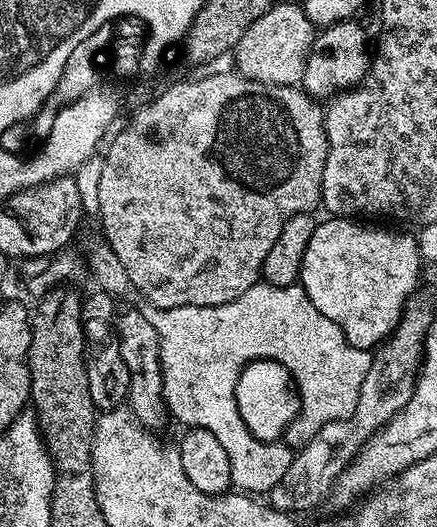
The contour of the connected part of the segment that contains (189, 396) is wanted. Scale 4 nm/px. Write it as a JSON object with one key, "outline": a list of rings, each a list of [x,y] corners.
{"outline":[[[265,281],[254,284],[248,293],[240,293],[232,301],[215,307],[177,307],[168,309],[166,318],[157,316],[160,325],[160,365],[162,366],[162,384],[164,385],[164,401],[166,410],[183,423],[183,428],[208,429],[212,437],[217,437],[220,446],[228,453],[228,461],[232,465],[231,484],[242,493],[268,493],[288,473],[288,465],[292,465],[295,452],[289,451],[282,441],[259,442],[241,420],[237,411],[236,385],[241,371],[254,359],[274,359],[290,371],[294,385],[301,399],[301,418],[311,423],[311,428],[328,427],[347,419],[356,409],[356,401],[360,397],[360,385],[370,368],[372,358],[370,351],[361,351],[350,346],[346,334],[336,325],[336,321],[328,321],[316,305],[308,297],[308,293],[297,282],[287,287],[274,287]]]}

